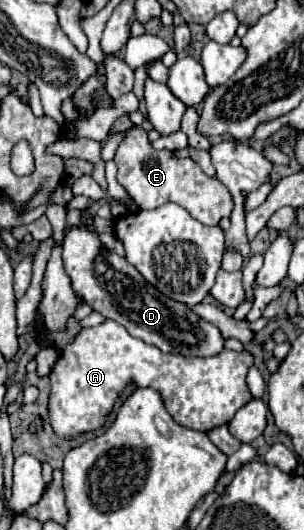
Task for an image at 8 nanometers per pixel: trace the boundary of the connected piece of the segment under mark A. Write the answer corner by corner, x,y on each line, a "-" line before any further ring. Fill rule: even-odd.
105,321
99,327
83,329
75,341
61,351
61,357
49,375
49,421
59,437
93,431
103,425
117,395
129,381
133,381
137,387
157,389
177,423
189,429
211,431
213,427
227,425
235,411
251,399
245,383
251,365
253,357
249,351
235,353
223,349
215,357
167,355
157,347
131,337
123,325

